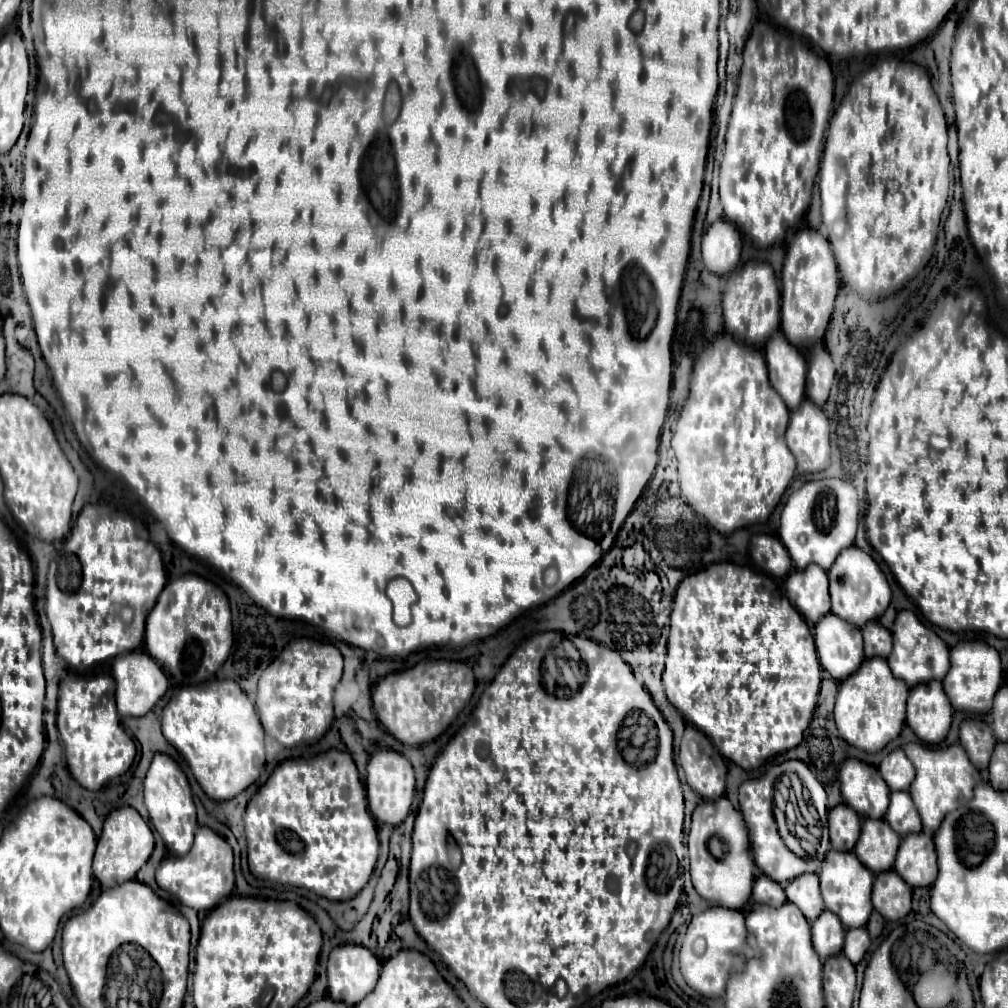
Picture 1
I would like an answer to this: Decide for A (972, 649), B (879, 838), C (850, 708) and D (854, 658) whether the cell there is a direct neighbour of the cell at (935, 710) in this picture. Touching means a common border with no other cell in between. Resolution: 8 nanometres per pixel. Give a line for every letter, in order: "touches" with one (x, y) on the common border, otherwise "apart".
A: touches (946, 695)
B: apart
C: touches (906, 706)
D: apart

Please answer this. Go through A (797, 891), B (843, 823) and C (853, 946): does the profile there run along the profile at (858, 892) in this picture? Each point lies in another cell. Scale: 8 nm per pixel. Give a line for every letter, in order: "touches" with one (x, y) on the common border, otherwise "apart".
A: touches (820, 891)
B: touches (842, 850)
C: touches (856, 928)

